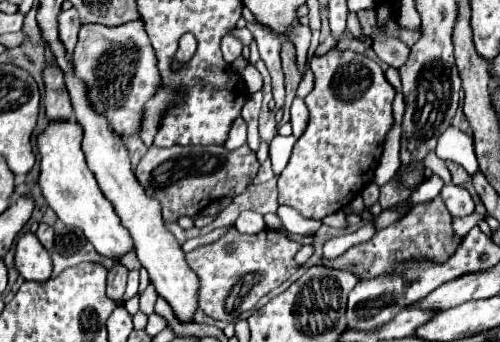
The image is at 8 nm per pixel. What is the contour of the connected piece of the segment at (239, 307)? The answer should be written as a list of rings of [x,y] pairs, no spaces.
[[[235,227],[219,241],[197,247],[195,251],[187,253],[185,259],[187,259],[187,265],[195,271],[195,275],[199,275],[199,309],[203,309],[215,321],[223,321],[223,323],[237,321],[237,317],[241,313],[251,311],[263,295],[267,295],[269,291],[279,287],[283,281],[287,281],[295,273],[295,269],[299,265],[295,265],[293,255],[299,249],[301,249],[301,243],[289,241],[277,231],[267,231],[267,233],[261,231],[257,235],[241,235]]]

